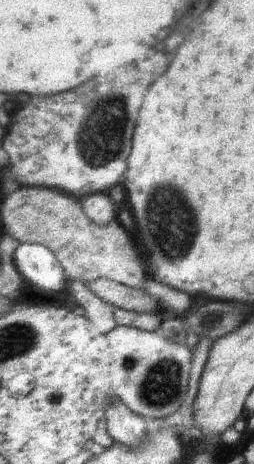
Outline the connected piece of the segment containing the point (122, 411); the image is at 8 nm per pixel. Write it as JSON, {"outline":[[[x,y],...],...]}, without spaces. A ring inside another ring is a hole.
{"outline":[[[111,396],[111,403],[105,408],[108,434],[116,443],[133,447],[146,434],[147,418],[133,413],[118,397]]]}

